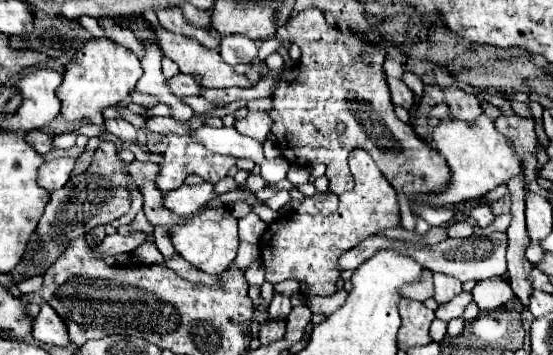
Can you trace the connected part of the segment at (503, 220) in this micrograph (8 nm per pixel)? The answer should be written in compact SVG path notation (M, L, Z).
M501 214L496 216L494 221L483 229L483 235L489 236L492 232L506 232L507 228L509 227L511 222L511 215L508 214Z

